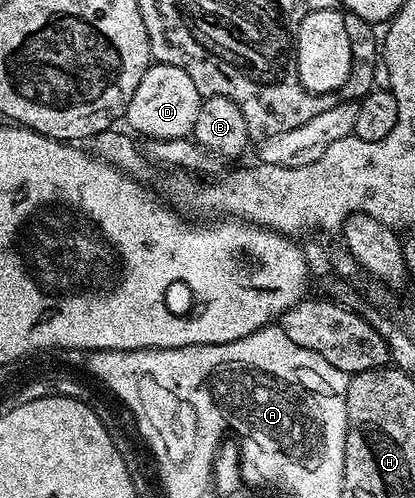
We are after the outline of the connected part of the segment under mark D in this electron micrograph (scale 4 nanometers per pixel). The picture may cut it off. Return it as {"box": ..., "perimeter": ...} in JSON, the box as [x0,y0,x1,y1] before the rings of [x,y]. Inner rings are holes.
{"box":[126,64,201,141],"perimeter":[[[149,64],[147,71],[142,75],[142,83],[138,83],[138,91],[134,91],[134,99],[130,99],[128,104],[126,122],[128,121],[129,127],[127,128],[133,134],[141,133],[144,139],[153,141],[179,137],[191,138],[194,119],[198,119],[201,100],[198,87],[194,87],[190,75],[186,75],[182,67]]]}

